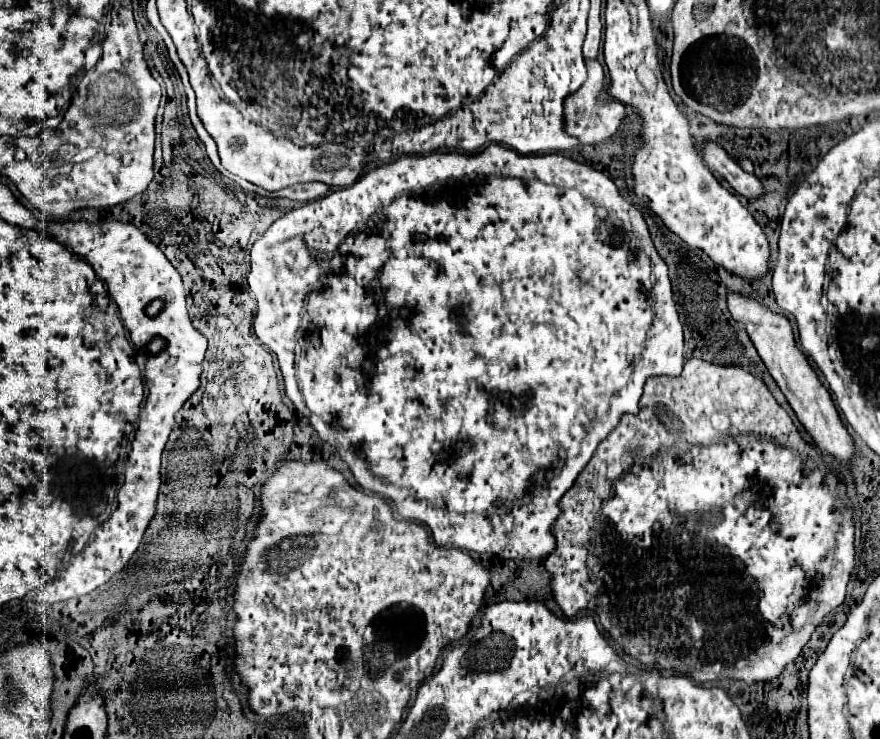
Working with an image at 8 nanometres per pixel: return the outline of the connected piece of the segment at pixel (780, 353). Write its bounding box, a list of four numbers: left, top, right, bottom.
[728,292,854,466]

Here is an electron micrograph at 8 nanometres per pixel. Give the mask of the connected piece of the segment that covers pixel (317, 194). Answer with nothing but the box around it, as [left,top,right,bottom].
[248,182,330,202]

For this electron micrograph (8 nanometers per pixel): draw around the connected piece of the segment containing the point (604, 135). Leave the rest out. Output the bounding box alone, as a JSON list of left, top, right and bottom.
[564,62,624,144]

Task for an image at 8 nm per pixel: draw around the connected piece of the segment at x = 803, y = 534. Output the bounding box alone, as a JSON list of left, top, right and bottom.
[544,358,854,684]

